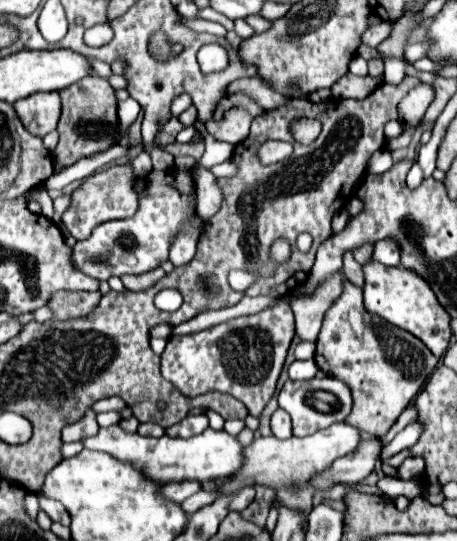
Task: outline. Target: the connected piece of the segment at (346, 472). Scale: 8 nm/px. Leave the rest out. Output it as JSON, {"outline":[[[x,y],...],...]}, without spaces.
{"outline":[[[366,436],[360,442],[360,448],[356,448],[356,452],[350,452],[348,456],[338,458],[326,472],[318,474],[312,480],[312,484],[316,486],[316,492],[324,492],[334,484],[358,484],[374,470],[374,464],[380,458],[382,448],[384,448],[384,442],[380,438]]]}

